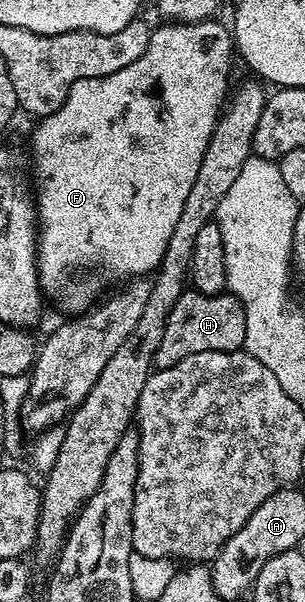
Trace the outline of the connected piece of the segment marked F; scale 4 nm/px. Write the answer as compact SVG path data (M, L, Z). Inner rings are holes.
M209 19L189 25L164 23L161 24L161 29L153 28L152 38L142 59L130 63L130 67L122 67L122 71L114 71L114 75L78 79L78 83L70 87L66 95L66 103L62 103L62 107L58 107L58 111L49 117L39 118L35 122L36 130L32 133L32 153L36 156L36 189L34 188L38 222L36 269L39 273L39 287L45 294L56 293L59 289L82 288L84 281L76 277L76 269L101 269L108 277L140 279L145 275L155 274L160 268L160 261L166 255L166 243L170 243L170 234L174 232L178 218L182 215L186 195L190 195L190 186L194 184L194 179L198 175L198 167L202 167L202 155L206 155L206 147L210 143L210 135L216 126L216 118L220 116L230 93L228 72L232 69L232 57L234 61L234 37L218 22L219 20Z

